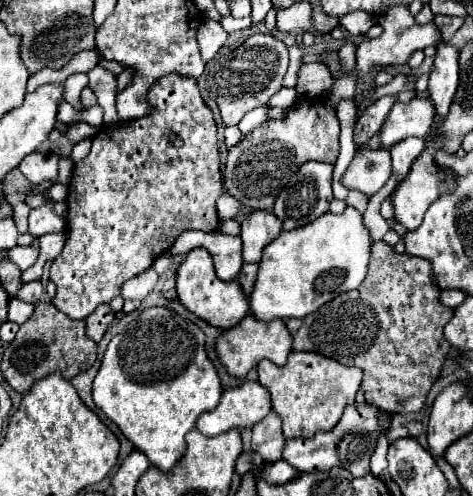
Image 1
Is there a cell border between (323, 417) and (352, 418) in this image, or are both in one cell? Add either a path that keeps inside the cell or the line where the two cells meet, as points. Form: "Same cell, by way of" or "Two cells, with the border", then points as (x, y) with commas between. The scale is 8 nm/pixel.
Two cells, with the border (286, 439), (299, 437), (313, 439), (316, 432), (332, 431), (341, 420), (346, 408), (356, 404)

